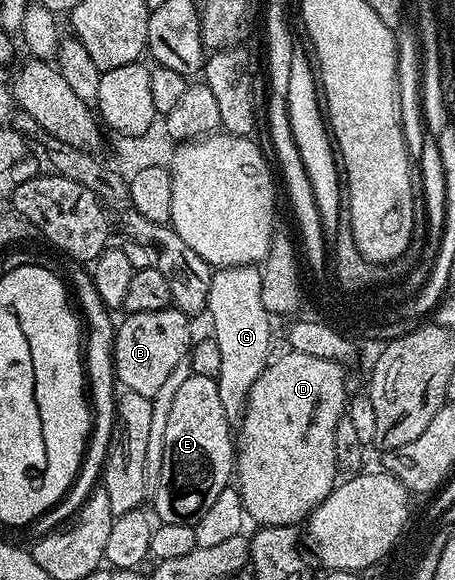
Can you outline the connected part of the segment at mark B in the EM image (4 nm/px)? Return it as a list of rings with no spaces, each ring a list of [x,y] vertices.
[[[172,306],[165,310],[149,310],[148,312],[132,312],[118,321],[115,330],[115,379],[128,392],[145,394],[153,397],[164,385],[170,371],[182,360],[188,359],[189,349],[193,343],[191,324],[188,313]]]

